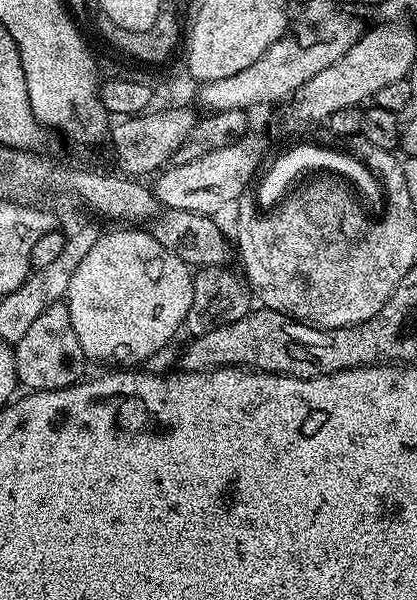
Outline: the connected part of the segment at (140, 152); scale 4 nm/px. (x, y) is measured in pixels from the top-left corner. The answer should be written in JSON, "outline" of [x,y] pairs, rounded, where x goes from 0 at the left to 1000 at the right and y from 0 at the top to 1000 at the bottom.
{"outline":[[[424,177],[417,183],[367,180],[355,187],[341,187],[283,202],[290,205],[283,210],[278,205],[266,217],[271,257],[281,262],[278,282],[302,293],[348,293],[338,290],[357,288],[365,292],[369,285],[393,278],[412,265],[415,255],[434,245],[439,233],[448,233],[458,213],[472,205],[472,198],[475,192],[460,190],[448,178]]]}

